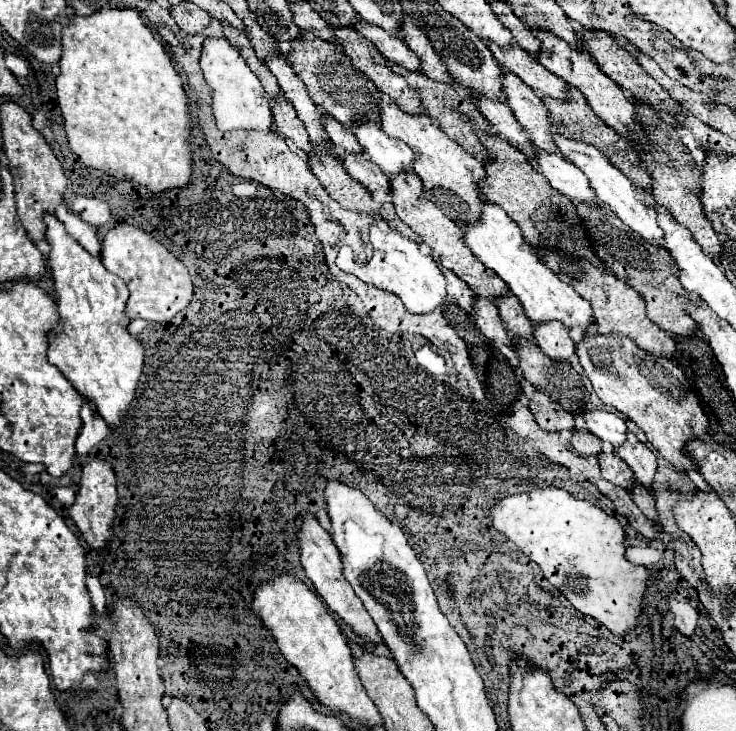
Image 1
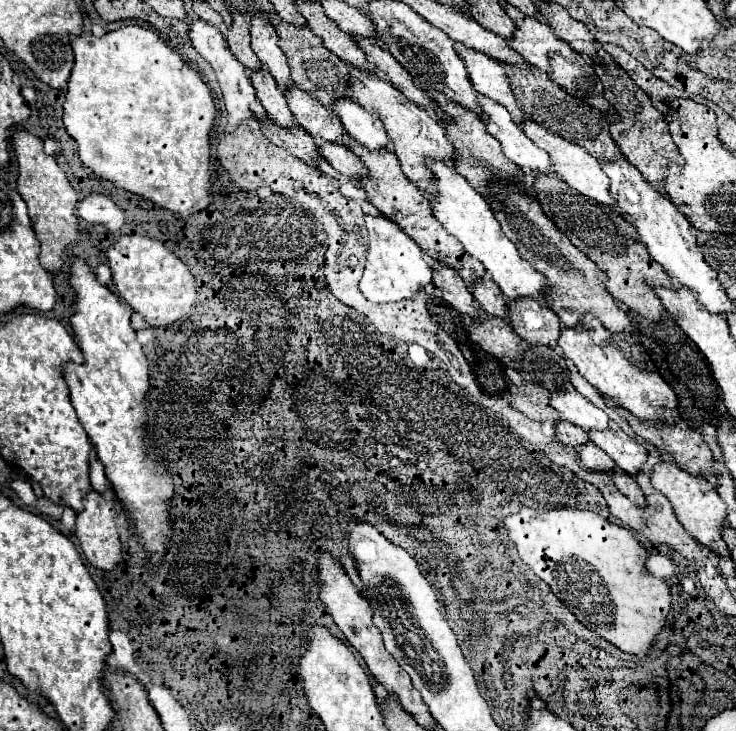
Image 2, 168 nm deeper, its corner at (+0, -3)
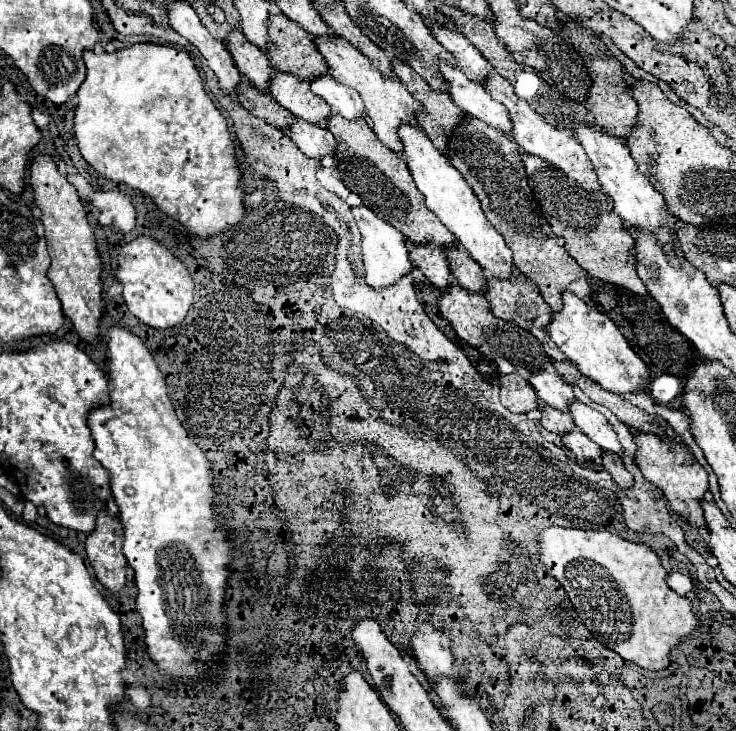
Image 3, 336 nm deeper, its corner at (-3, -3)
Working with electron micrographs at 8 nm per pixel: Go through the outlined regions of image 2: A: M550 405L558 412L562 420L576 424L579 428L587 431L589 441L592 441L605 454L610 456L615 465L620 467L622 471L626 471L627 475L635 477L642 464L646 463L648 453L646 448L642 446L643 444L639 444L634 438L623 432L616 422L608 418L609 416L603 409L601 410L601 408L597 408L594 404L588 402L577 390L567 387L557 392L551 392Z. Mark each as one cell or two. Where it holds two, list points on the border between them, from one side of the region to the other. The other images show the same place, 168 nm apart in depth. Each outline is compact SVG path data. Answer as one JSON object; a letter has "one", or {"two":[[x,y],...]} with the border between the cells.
{"A":{"two":[[611,421],[606,429],[593,428],[586,430]]}}

